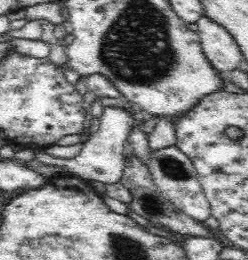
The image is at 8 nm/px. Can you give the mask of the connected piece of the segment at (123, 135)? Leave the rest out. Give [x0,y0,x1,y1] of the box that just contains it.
[27,107,138,184]

